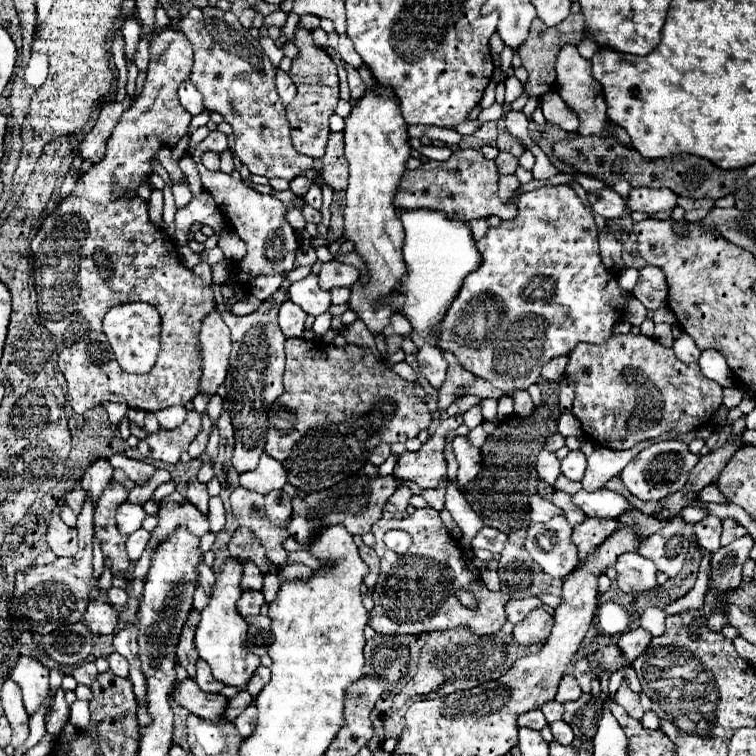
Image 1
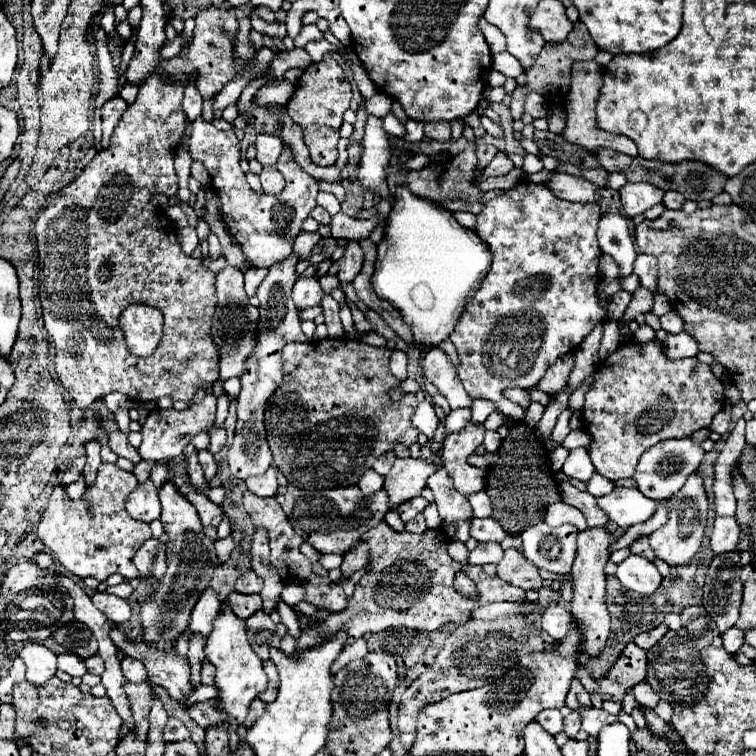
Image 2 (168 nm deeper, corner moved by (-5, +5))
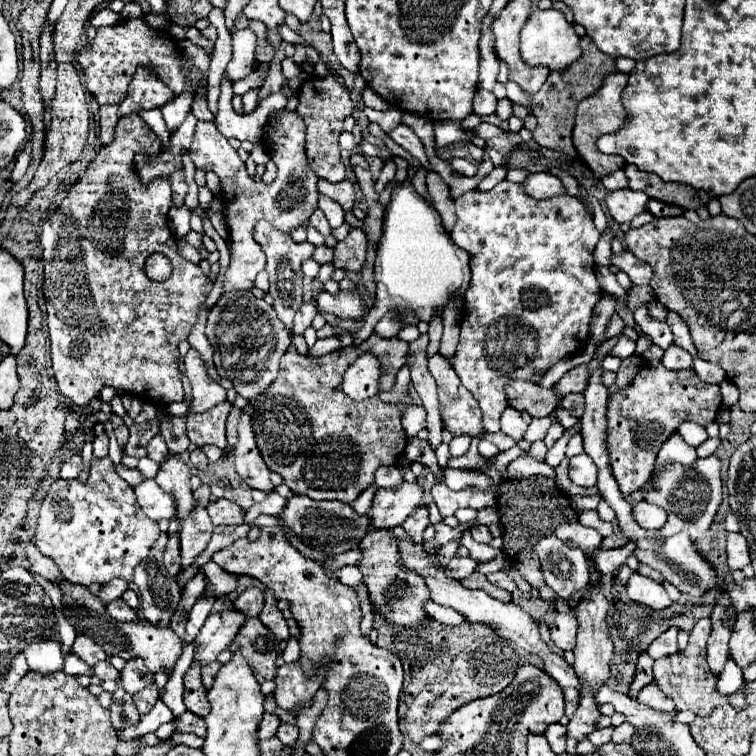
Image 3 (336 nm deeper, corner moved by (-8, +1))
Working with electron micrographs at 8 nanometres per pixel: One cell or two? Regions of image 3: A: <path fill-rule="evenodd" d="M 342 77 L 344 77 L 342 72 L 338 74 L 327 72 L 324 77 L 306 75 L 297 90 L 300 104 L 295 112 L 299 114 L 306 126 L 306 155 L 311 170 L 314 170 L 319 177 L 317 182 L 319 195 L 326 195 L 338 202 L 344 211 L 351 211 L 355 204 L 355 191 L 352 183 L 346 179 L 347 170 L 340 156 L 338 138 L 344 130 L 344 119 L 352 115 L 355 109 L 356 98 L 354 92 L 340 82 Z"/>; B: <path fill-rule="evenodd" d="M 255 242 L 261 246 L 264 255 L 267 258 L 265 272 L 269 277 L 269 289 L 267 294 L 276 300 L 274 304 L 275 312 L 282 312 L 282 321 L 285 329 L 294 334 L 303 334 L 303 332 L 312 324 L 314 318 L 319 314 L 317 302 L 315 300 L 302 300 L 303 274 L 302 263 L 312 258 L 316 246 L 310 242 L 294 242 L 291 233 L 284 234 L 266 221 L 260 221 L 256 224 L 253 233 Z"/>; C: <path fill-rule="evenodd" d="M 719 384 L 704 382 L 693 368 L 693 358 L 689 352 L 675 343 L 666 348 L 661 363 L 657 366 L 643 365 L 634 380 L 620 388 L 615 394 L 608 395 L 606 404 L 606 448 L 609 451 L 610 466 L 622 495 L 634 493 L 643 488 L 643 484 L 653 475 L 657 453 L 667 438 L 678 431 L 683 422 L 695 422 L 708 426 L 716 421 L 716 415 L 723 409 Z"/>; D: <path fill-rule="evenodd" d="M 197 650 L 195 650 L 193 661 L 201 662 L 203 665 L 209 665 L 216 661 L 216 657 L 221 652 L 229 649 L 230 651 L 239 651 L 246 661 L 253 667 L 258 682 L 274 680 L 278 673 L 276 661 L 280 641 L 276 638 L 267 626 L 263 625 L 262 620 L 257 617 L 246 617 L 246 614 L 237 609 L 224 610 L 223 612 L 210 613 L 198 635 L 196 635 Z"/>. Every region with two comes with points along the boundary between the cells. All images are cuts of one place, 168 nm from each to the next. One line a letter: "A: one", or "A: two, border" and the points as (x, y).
A: two, border (319, 178), (323, 177), (329, 181), (345, 179)
B: two, border (302, 300), (293, 316), (293, 332)
C: two, border (661, 362), (666, 368), (670, 369), (692, 367)
D: two, border (247, 617), (235, 634), (229, 648)

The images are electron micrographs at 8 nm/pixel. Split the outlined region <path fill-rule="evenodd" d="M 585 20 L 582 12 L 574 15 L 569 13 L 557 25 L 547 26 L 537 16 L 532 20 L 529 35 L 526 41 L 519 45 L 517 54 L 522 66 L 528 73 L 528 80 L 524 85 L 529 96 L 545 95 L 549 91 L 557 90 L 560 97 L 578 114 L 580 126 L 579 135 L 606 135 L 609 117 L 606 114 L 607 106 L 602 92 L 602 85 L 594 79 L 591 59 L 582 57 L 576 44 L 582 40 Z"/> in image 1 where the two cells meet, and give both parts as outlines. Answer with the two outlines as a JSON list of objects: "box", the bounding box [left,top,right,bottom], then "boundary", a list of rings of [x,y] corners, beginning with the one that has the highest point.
[{"box":[517,12,585,96],"boundary":[[[578,12],[574,15],[569,13],[561,23],[553,25],[553,27],[547,26],[546,23],[537,16],[532,20],[526,41],[519,45],[517,49],[517,54],[521,58],[522,66],[526,68],[525,70],[528,73],[528,80],[524,88],[527,93],[529,93],[529,96],[542,96],[549,93],[549,91],[555,91],[555,79],[557,76],[555,61],[559,47],[563,47],[563,45],[566,44],[576,46],[576,44],[582,40],[584,28],[585,20],[582,12]]]},{"box":[555,44,609,135],"boundary":[[[571,44],[559,47],[555,61],[555,70],[557,73],[555,79],[555,90],[560,97],[564,99],[566,104],[570,106],[578,114],[580,126],[578,126],[577,134],[579,135],[606,135],[609,117],[606,114],[607,106],[602,92],[602,85],[594,79],[592,73],[591,59],[582,57],[578,52],[578,48]]]}]

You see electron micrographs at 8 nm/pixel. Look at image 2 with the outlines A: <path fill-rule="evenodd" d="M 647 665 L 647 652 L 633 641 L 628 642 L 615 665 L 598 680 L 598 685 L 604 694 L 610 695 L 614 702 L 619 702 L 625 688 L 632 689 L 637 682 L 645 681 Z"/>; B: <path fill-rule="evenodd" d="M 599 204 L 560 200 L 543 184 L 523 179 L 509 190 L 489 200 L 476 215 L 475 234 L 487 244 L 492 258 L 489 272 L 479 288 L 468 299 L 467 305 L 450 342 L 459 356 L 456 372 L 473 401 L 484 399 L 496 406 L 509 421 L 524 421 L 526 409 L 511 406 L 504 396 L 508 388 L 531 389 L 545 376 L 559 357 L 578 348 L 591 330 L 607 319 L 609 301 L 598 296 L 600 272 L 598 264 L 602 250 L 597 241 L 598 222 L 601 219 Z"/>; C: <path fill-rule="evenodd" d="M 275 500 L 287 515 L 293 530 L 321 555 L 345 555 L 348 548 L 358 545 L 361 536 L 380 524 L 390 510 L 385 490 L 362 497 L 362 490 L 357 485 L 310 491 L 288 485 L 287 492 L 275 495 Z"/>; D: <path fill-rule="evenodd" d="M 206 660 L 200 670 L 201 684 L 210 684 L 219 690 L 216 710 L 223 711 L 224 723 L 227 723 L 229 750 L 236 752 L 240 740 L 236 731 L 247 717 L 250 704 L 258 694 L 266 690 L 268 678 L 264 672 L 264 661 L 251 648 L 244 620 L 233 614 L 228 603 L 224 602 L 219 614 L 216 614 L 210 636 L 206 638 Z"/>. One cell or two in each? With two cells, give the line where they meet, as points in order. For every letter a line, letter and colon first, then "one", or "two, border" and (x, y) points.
A: one
B: one
C: one
D: two, border (206, 658), (215, 668), (213, 683)

